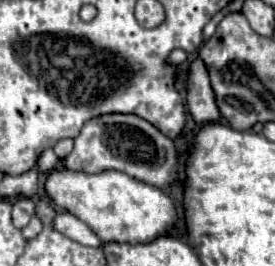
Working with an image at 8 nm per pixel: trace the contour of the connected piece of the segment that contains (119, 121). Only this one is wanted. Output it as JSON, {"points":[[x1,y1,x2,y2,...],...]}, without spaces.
{"points":[[101,115,85,123,81,135,75,139,73,151,63,159,63,167,83,173,103,173,115,169,147,185,169,189,179,179,179,151,175,143,155,129,149,121,137,115]]}

